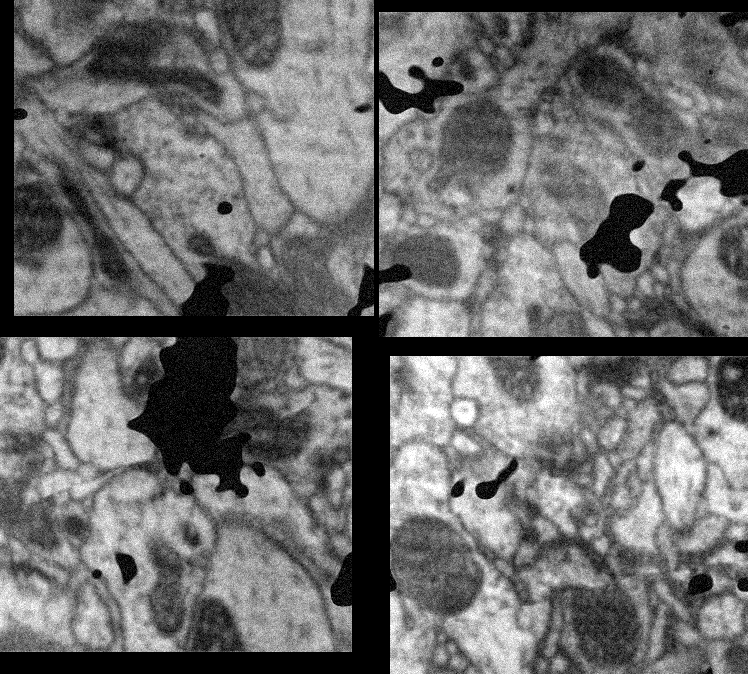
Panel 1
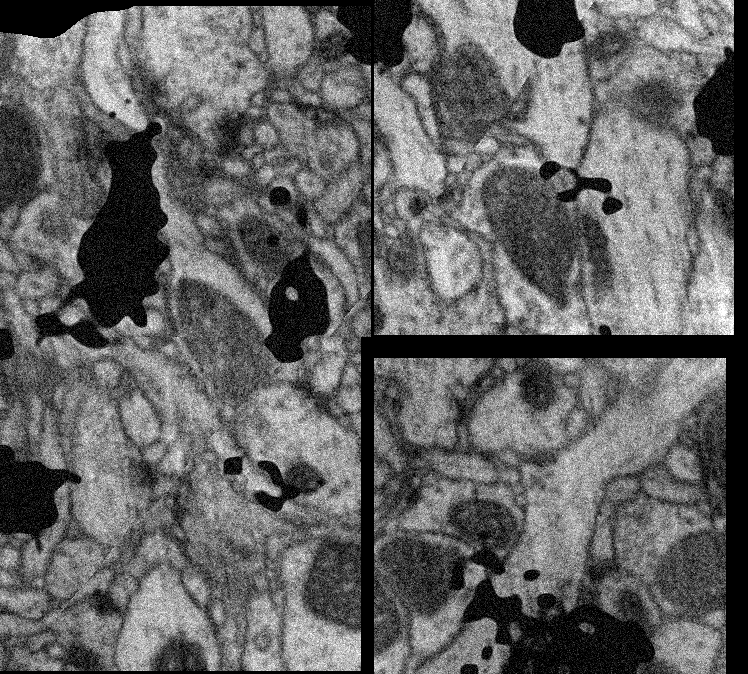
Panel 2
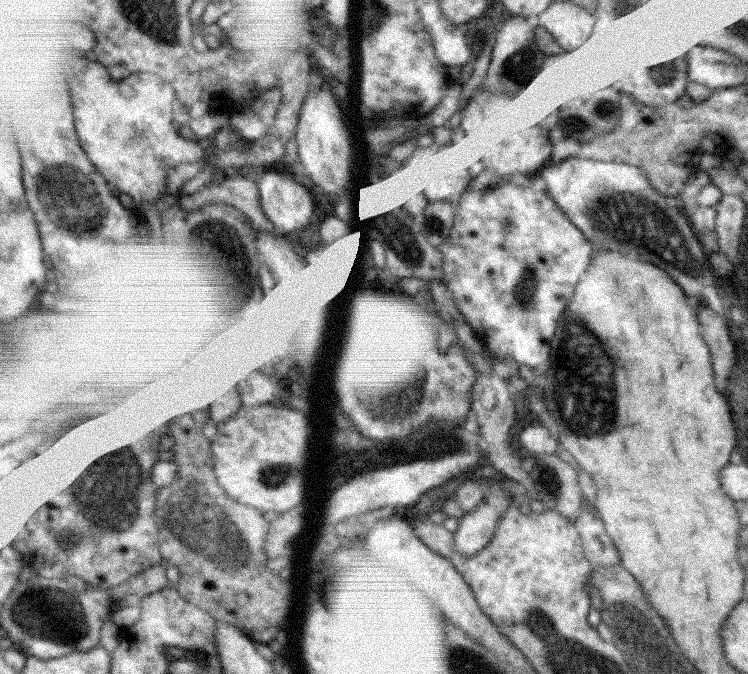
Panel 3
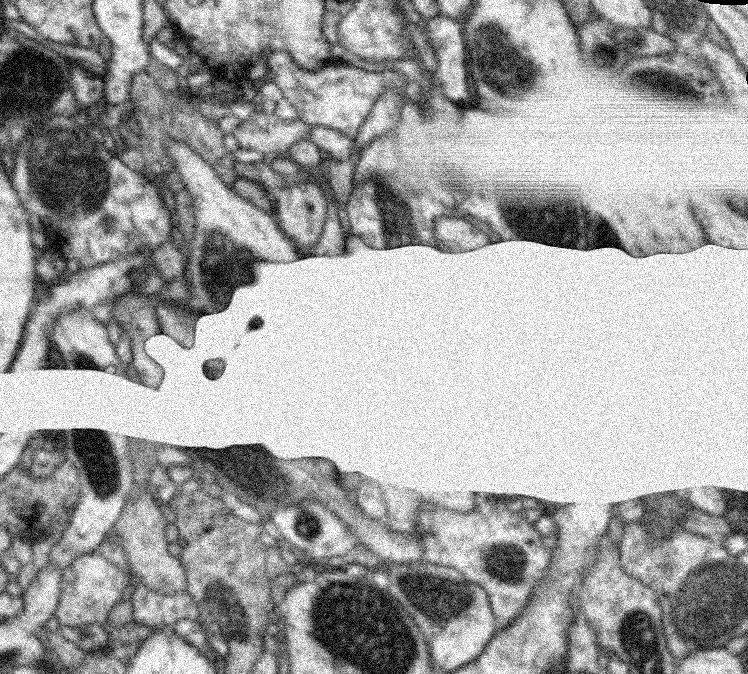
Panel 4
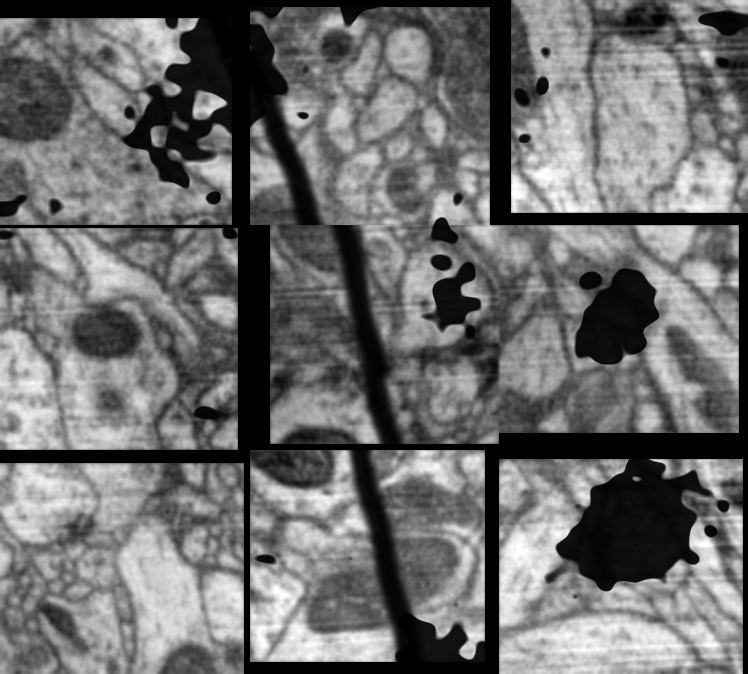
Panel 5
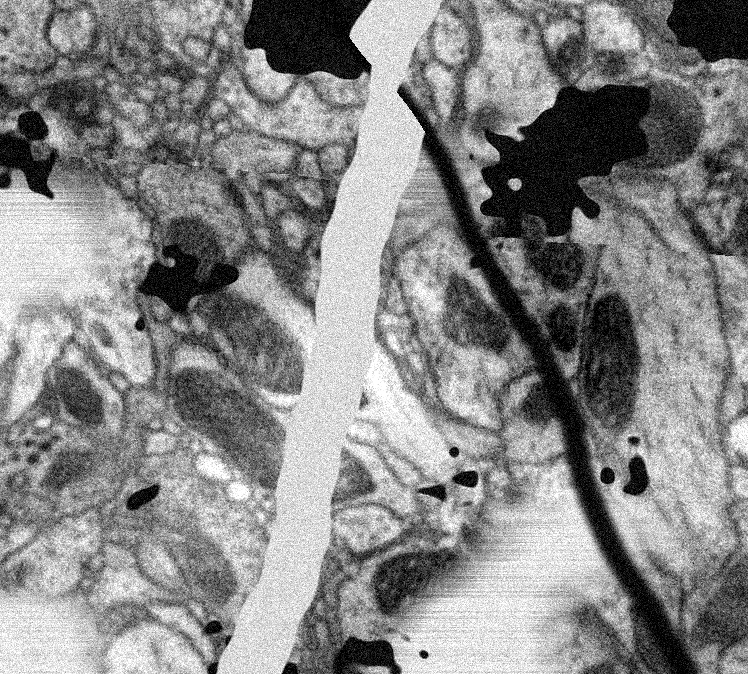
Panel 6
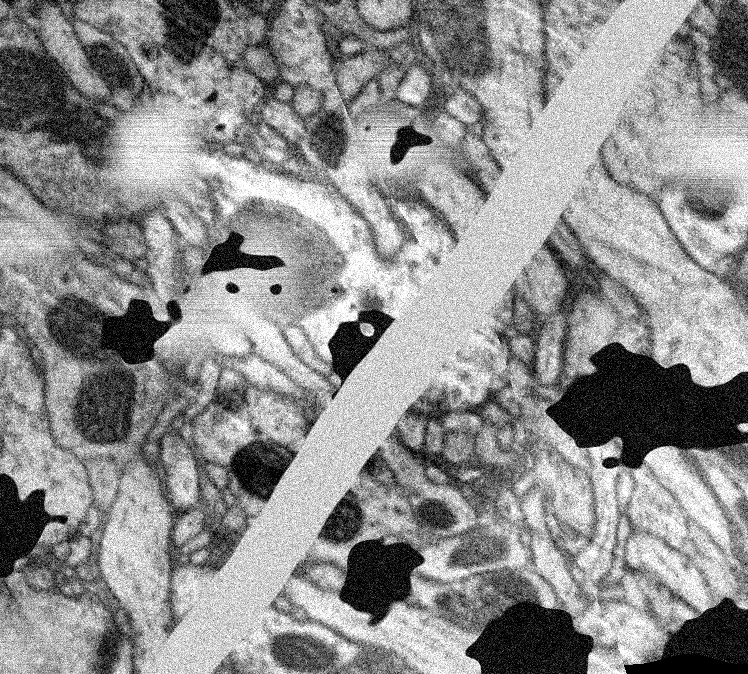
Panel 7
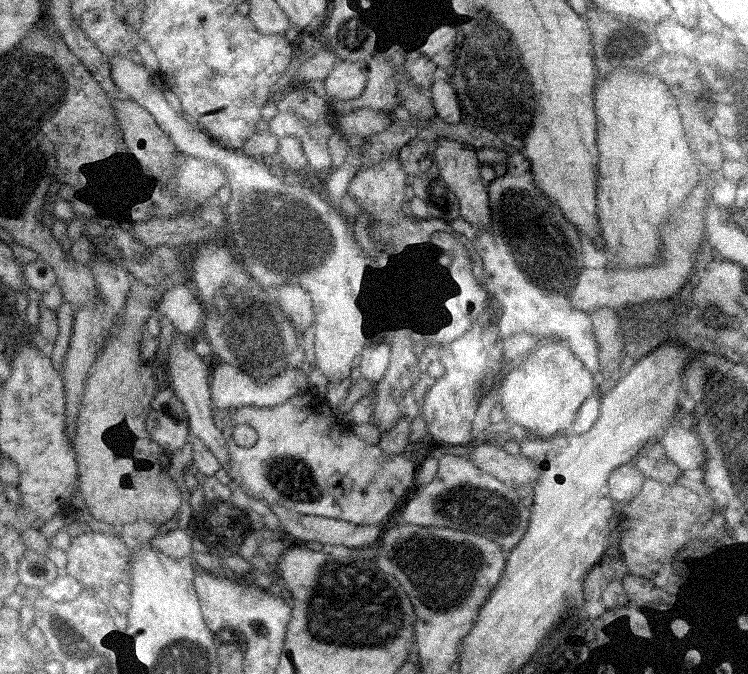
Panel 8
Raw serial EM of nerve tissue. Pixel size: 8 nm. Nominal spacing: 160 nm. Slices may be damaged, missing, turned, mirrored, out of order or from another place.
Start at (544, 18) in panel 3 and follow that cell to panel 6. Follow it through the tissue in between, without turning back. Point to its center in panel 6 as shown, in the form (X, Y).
(610, 31)

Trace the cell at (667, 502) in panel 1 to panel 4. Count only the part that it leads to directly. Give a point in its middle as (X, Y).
(302, 7)

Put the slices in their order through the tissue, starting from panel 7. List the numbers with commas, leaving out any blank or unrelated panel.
7, 5, 8, 2, 4, 6, 1, 3

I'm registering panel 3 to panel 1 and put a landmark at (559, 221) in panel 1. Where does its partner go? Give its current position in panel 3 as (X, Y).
(200, 573)

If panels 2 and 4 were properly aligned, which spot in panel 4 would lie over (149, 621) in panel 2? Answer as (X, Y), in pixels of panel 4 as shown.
(152, 656)

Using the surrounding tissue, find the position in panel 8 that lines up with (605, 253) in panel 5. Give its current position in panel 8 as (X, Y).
(625, 266)

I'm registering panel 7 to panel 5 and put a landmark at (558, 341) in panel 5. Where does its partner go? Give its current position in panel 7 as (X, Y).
(593, 346)

